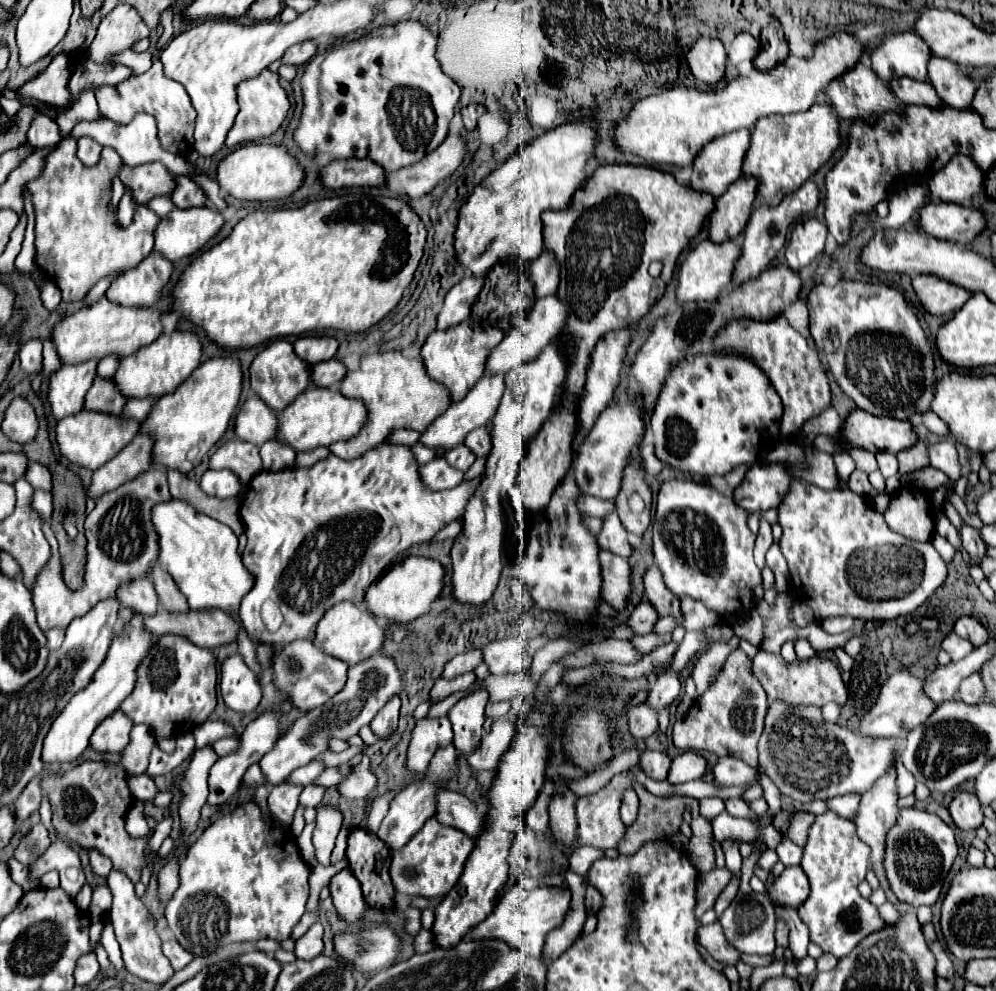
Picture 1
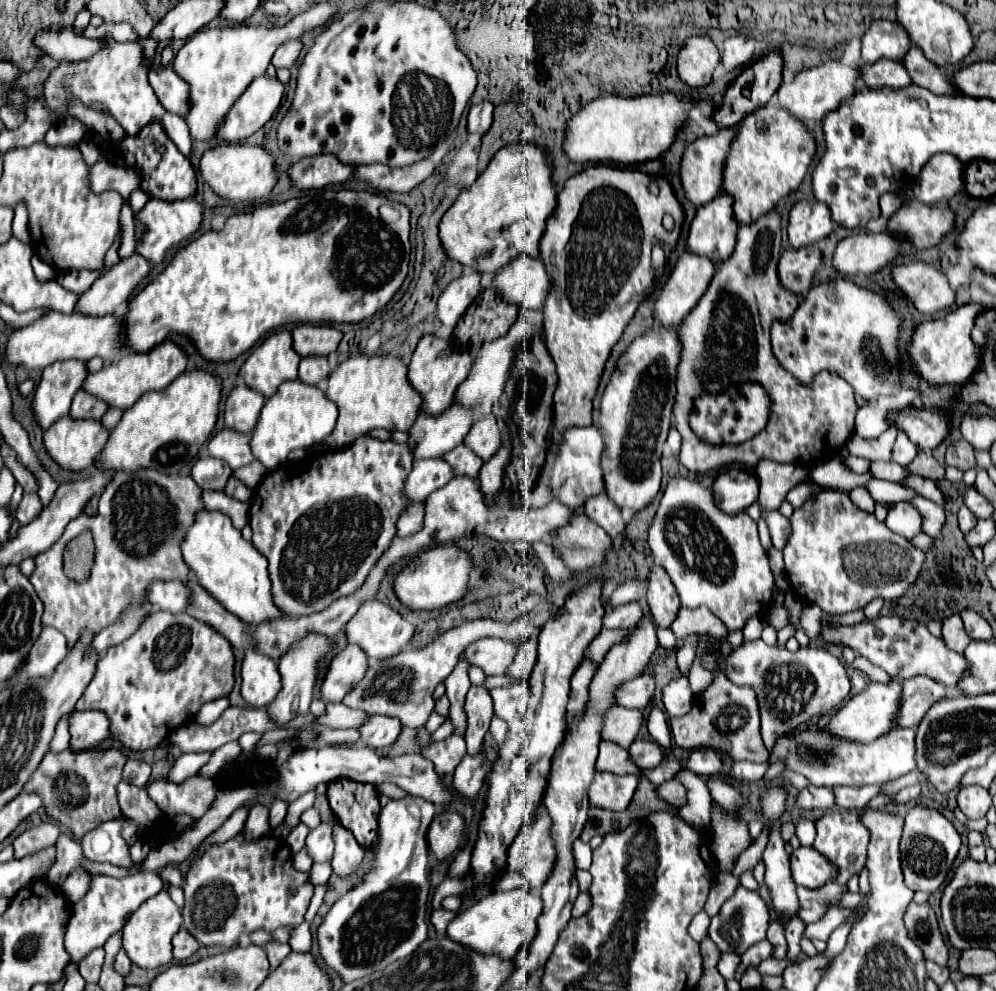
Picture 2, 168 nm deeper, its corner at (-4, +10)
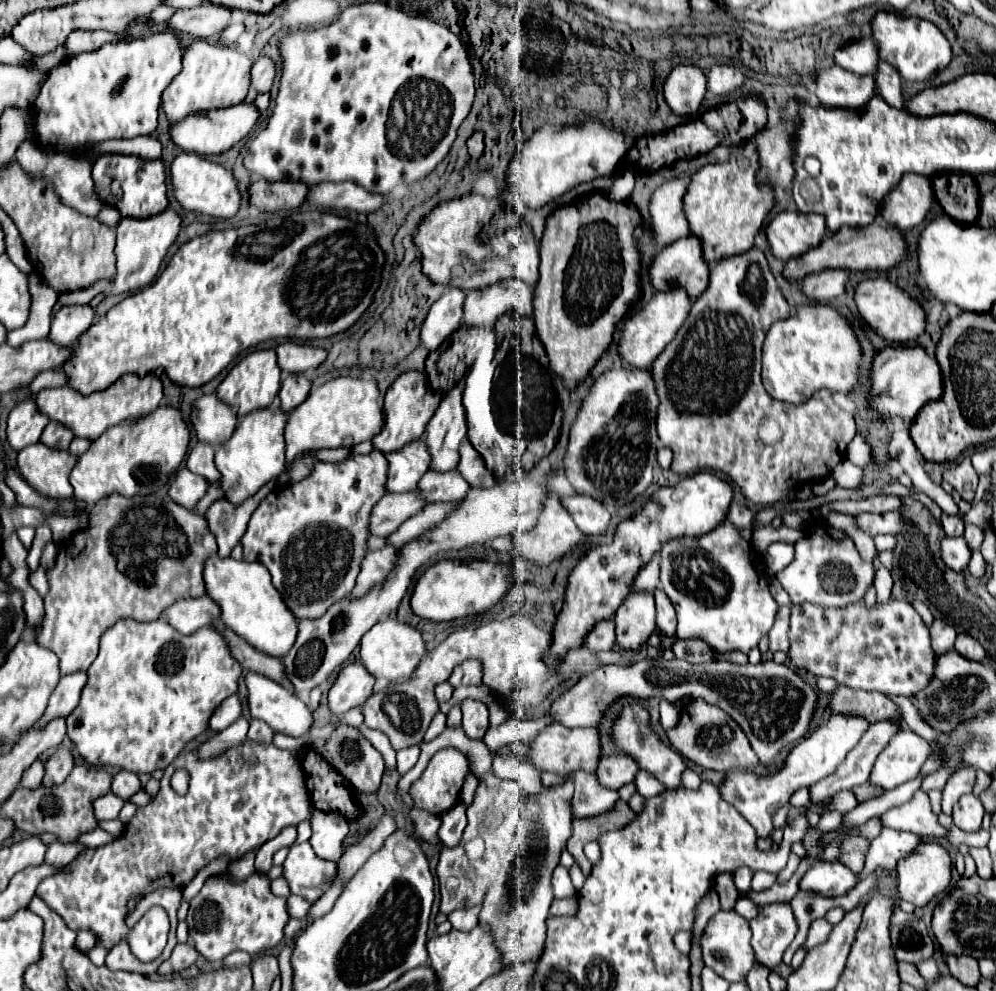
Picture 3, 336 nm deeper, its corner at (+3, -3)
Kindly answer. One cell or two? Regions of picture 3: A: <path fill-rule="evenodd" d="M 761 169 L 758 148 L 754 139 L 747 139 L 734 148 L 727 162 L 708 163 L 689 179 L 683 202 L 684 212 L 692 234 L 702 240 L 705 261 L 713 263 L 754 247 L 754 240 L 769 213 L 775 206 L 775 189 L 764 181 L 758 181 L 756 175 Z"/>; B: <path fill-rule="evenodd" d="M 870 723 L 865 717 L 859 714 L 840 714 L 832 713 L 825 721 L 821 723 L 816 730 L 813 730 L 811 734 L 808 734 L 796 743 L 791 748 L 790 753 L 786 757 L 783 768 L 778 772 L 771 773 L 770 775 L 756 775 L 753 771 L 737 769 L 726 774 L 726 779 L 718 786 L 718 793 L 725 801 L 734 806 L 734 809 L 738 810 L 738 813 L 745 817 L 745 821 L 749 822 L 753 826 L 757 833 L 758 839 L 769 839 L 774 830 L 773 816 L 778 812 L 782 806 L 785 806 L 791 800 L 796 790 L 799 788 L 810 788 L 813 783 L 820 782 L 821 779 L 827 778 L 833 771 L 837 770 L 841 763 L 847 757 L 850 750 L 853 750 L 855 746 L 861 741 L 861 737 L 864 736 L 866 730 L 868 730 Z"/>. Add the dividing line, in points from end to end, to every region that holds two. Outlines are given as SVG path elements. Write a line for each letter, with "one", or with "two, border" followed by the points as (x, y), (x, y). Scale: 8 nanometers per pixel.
A: one
B: one

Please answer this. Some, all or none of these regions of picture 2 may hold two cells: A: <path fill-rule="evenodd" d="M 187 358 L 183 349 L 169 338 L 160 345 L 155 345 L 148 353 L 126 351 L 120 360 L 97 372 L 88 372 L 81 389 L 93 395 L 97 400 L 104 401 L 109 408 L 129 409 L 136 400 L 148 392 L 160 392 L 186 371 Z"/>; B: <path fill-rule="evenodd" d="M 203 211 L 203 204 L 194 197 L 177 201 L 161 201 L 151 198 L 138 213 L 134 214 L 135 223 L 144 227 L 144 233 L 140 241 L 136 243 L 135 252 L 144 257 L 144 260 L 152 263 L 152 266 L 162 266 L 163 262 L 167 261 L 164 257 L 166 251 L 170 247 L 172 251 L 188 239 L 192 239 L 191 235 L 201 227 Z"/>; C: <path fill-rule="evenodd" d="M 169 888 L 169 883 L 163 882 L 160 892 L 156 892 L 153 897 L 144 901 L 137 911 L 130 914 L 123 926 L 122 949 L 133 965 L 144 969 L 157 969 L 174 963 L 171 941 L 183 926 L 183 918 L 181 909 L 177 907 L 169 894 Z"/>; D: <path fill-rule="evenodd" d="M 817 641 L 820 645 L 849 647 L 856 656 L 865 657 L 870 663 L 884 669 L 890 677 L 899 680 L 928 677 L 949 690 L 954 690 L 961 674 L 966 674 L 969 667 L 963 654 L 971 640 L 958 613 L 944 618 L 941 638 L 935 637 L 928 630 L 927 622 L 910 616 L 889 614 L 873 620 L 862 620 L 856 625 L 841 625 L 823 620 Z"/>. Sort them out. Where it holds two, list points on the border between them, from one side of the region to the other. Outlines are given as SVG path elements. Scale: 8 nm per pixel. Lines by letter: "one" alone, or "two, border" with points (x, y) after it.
A: one
B: one
C: one
D: two, border (940, 638), (953, 651), (962, 654)

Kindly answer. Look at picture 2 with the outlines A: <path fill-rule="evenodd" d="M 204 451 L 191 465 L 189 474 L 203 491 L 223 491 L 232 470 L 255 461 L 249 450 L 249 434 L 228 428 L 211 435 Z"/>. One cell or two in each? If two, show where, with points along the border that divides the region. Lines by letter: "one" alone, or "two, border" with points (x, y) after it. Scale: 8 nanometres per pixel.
A: two, border (205, 453), (220, 459), (231, 470)

